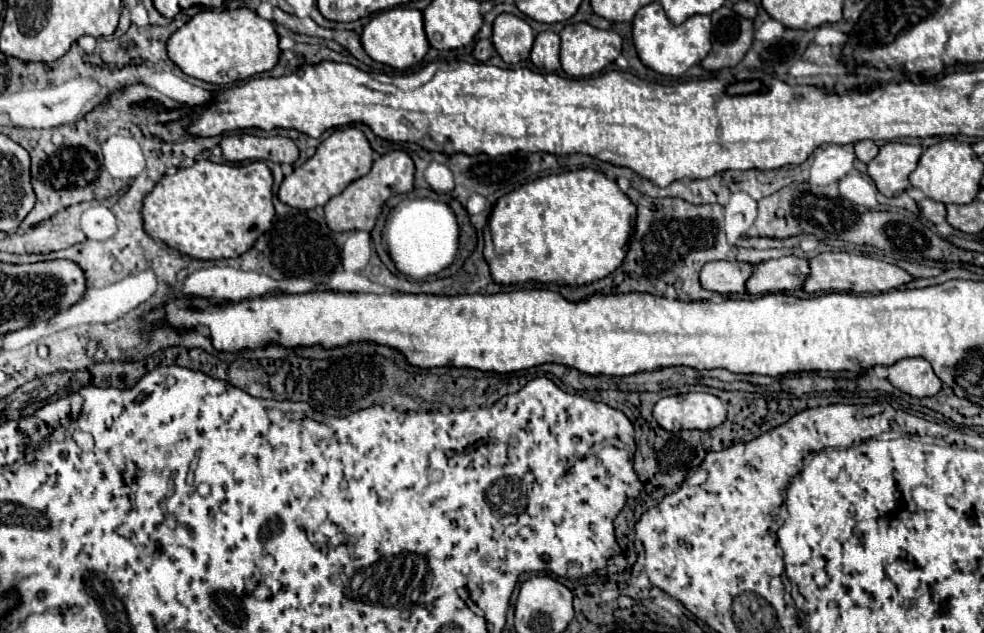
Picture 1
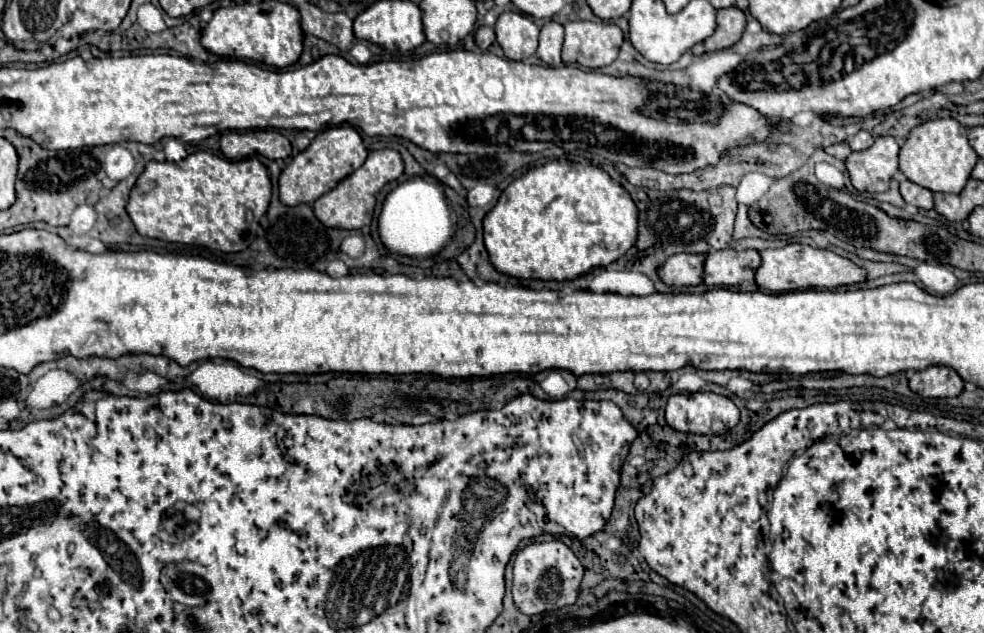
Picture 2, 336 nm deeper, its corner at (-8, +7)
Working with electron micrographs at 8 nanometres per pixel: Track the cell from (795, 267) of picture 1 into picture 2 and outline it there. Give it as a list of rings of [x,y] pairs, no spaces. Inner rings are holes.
[[[719,249],[705,255],[703,283],[705,285],[739,285],[741,281],[753,281],[753,273],[759,267],[761,259],[755,249],[735,251]]]

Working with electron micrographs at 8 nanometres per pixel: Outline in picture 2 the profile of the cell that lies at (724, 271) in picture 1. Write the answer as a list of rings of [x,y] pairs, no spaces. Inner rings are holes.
[[[677,253],[667,257],[665,263],[657,267],[657,273],[665,285],[673,285],[673,287],[699,285],[703,277],[703,263],[705,263],[705,255]]]

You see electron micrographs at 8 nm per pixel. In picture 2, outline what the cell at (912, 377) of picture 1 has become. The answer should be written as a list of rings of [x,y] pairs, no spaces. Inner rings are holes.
[[[943,365],[927,367],[925,371],[915,371],[909,379],[913,393],[921,397],[957,397],[963,391],[963,379],[957,371]]]

